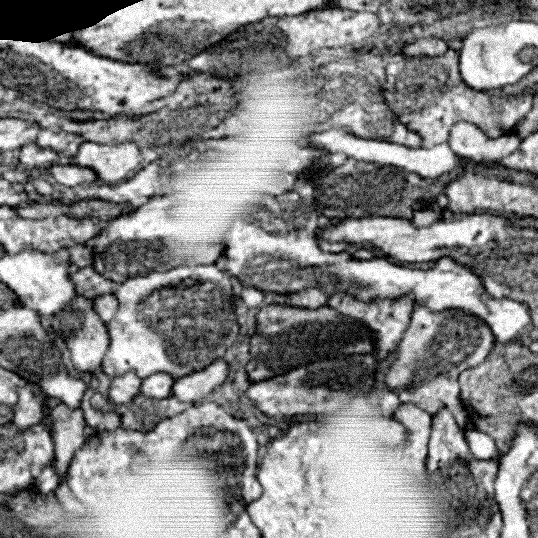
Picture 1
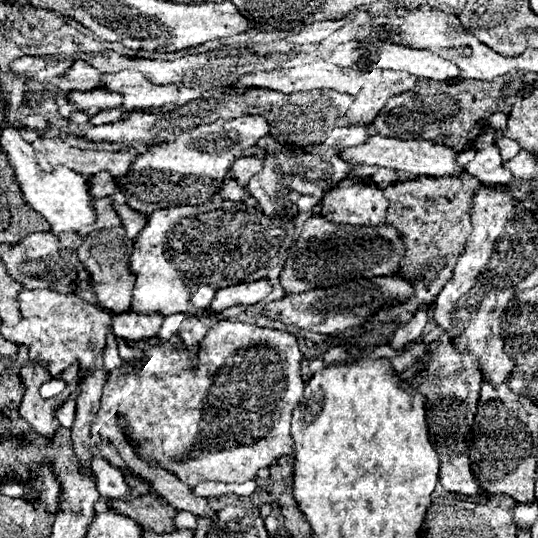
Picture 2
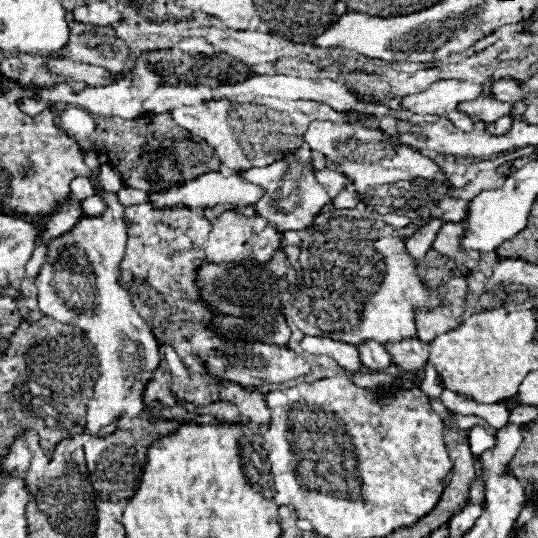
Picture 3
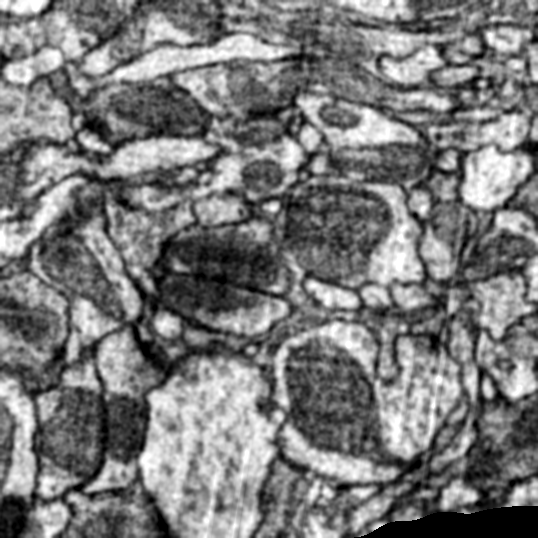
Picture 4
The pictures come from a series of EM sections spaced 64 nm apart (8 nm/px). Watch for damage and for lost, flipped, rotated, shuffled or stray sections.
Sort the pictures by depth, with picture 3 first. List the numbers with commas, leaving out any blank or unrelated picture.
3, 2, 4, 1

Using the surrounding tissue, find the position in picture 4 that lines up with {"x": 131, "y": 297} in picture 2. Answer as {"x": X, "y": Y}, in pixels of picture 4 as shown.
{"x": 428, "y": 272}

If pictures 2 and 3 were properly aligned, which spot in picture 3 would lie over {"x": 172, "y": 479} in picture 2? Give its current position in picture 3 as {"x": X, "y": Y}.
{"x": 391, "y": 532}

